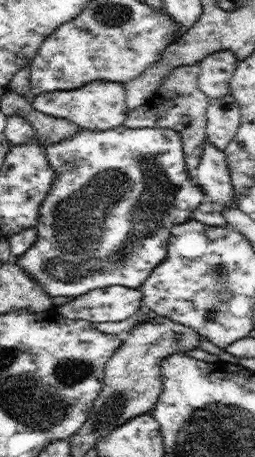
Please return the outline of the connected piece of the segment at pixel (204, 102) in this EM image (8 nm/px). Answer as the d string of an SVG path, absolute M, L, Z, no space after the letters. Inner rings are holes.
M179 66L171 70L164 84L156 91L154 101L143 103L139 108L129 110L125 120L127 127L174 129L182 137L184 158L189 173L199 165L201 154L206 142L206 111L211 100L198 89L198 66Z

